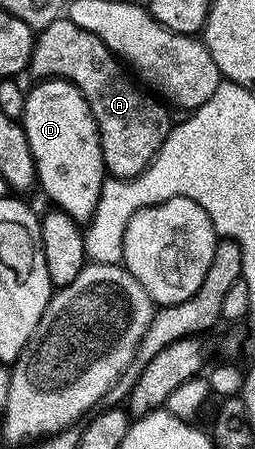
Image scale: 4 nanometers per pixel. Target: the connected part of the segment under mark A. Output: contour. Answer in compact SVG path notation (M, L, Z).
M68 17L52 20L48 28L37 31L28 70L35 74L35 79L62 78L80 88L98 125L104 164L111 178L140 176L140 172L148 169L156 152L160 152L164 140L170 134L171 111L131 77L127 67L98 36L84 32L84 28L72 24Z

